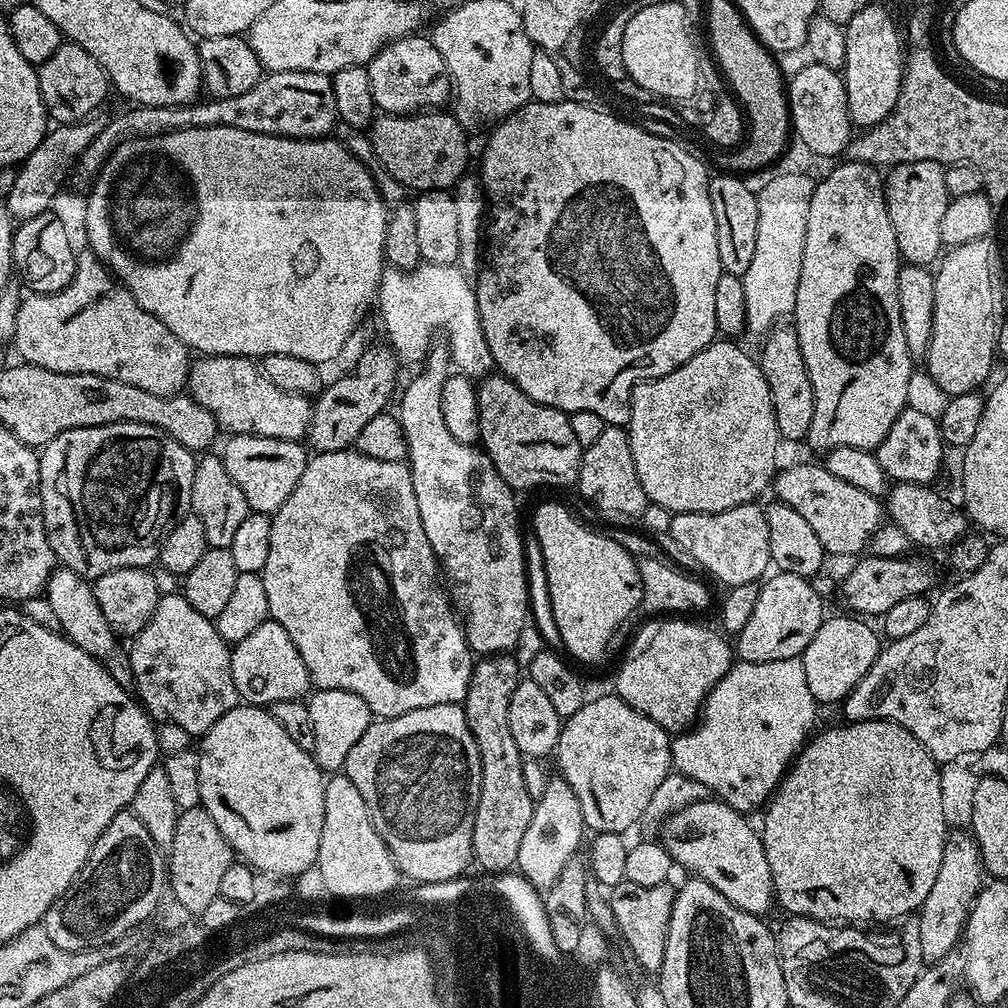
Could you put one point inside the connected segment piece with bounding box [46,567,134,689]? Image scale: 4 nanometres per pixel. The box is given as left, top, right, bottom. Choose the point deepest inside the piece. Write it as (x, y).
(71, 597)

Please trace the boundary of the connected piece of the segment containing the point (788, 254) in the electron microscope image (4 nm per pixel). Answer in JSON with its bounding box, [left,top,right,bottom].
[742,172,815,333]

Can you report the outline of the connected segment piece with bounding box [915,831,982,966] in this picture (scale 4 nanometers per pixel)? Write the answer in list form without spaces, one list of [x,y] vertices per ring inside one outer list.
[[[949,831],[945,835],[938,878],[934,878],[934,887],[930,894],[926,894],[926,902],[922,902],[915,917],[918,922],[918,942],[922,945],[922,958],[928,966],[936,966],[939,960],[946,959],[955,948],[957,951],[964,935],[964,925],[968,921],[968,909],[982,887],[980,851],[975,839],[967,831],[964,832]]]

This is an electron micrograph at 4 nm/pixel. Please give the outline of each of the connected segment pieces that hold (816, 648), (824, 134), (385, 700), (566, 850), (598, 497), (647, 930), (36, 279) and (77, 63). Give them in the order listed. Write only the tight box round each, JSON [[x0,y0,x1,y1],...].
[[803,615,882,705],[786,62,854,156],[262,450,474,718],[515,778,586,890],[578,426,650,517],[608,882,676,974],[12,211,76,293],[36,42,110,125]]

